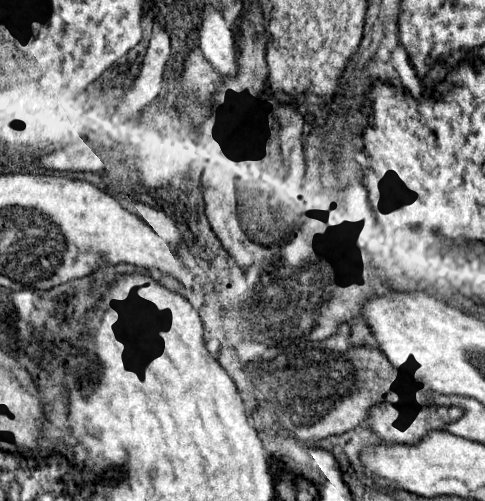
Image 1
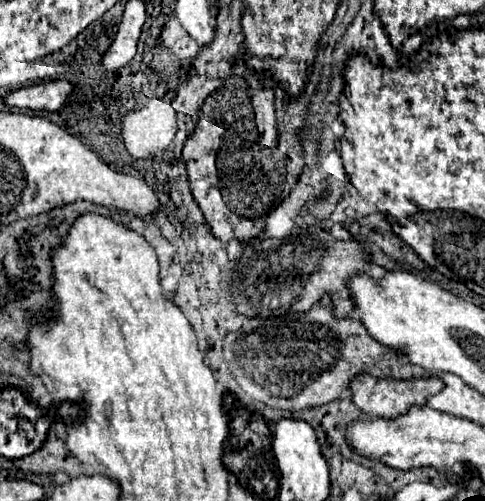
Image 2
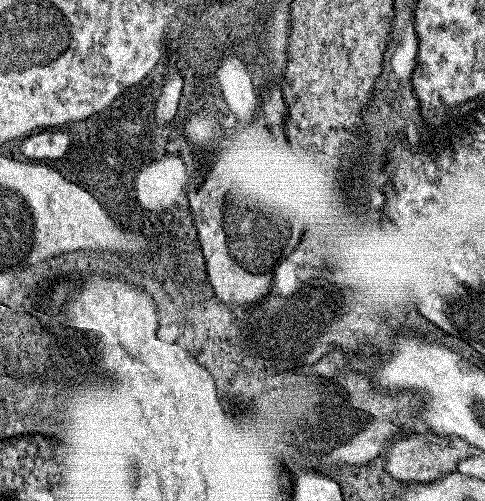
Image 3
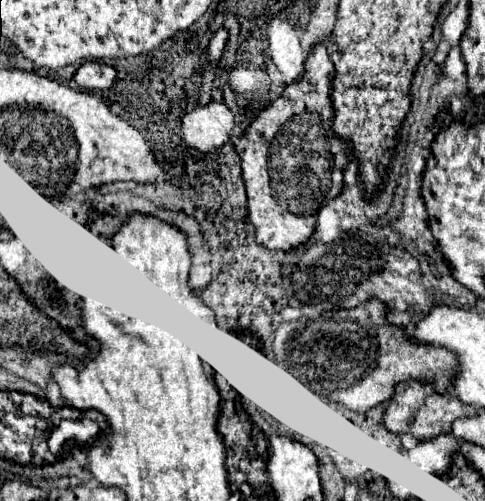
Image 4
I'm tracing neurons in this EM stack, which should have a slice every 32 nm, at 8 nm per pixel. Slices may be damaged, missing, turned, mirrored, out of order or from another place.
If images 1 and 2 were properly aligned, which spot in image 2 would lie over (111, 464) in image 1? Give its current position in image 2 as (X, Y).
(66, 400)

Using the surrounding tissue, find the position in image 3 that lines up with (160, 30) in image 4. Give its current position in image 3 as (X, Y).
(111, 89)

